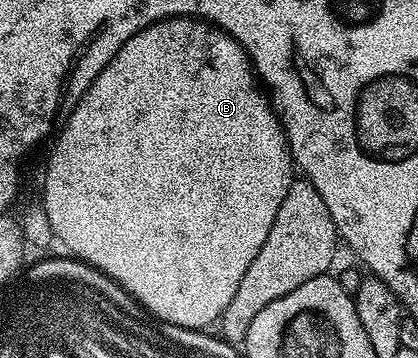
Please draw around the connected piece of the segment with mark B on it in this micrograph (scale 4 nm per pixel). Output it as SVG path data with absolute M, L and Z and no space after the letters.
M163 18L161 22L152 22L130 36L110 64L98 72L82 100L78 100L72 109L72 115L60 127L51 146L52 155L48 158L48 171L44 174L42 209L50 220L55 241L61 242L69 255L96 267L123 286L131 297L133 294L140 298L141 304L162 321L191 330L211 327L219 320L222 308L226 308L234 292L238 292L238 284L242 276L246 276L246 268L250 268L254 256L258 256L274 224L274 216L278 216L278 208L282 208L282 200L286 200L286 192L294 181L294 163L288 151L284 125L256 77L248 53L226 31L215 29L211 22L199 18Z

